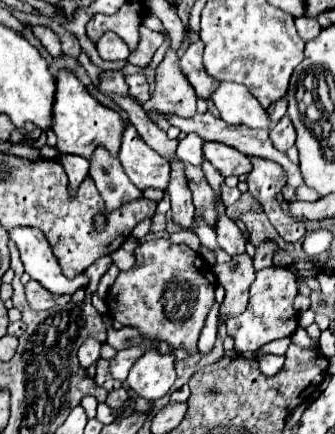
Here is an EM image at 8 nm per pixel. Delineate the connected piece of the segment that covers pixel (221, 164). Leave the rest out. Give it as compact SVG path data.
M204 142L202 150L204 150L204 156L222 172L222 176L242 176L252 170L250 160L242 152L236 152L226 144Z

